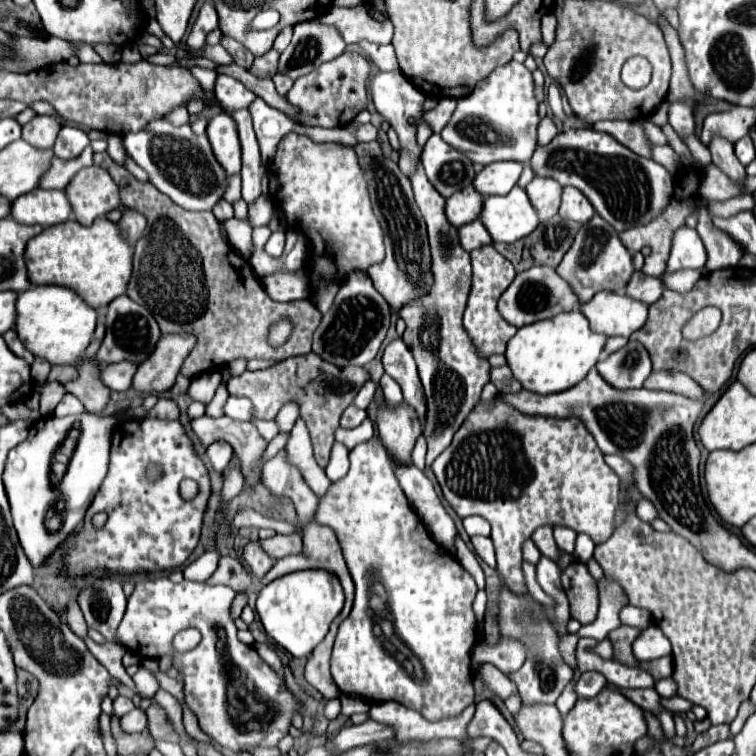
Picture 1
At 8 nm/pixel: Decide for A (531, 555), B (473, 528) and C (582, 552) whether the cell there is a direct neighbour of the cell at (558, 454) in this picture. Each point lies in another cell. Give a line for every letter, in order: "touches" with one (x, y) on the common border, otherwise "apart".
A: touches (522, 549)
B: touches (483, 518)
C: touches (589, 536)

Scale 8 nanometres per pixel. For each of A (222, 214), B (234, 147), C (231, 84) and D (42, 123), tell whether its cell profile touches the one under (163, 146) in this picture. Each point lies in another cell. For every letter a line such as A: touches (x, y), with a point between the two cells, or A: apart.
A: touches (216, 203)
B: touches (214, 155)
C: apart
D: apart

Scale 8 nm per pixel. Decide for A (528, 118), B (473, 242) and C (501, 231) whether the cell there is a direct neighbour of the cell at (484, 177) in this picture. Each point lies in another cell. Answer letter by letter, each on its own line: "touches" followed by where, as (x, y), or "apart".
A: touches (504, 160)
B: apart
C: touches (500, 194)

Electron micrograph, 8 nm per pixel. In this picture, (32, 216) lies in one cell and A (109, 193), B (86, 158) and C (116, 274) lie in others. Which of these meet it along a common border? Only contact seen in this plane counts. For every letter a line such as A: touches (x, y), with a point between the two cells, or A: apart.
A: touches (70, 203)
B: touches (52, 188)
C: touches (58, 223)

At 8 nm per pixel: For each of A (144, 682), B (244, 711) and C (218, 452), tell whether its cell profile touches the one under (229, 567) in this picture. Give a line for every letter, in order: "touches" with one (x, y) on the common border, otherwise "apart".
A: apart
B: touches (223, 584)
C: apart

